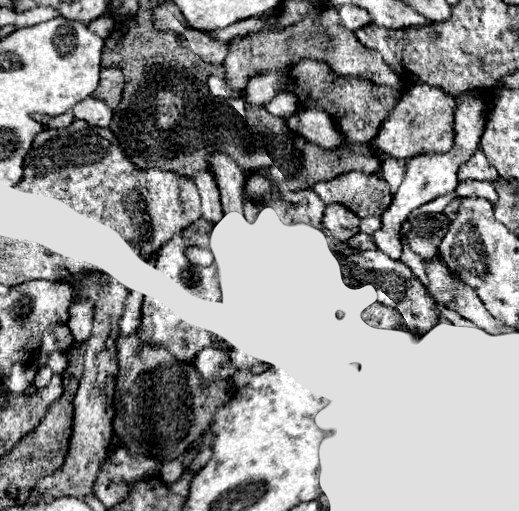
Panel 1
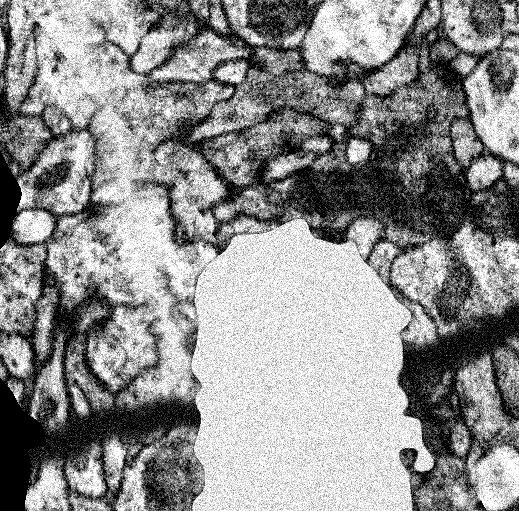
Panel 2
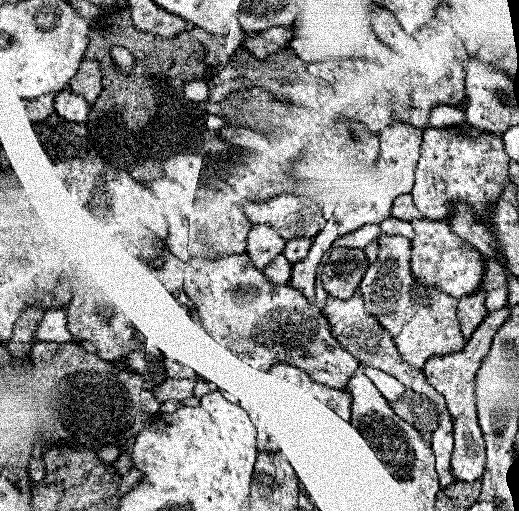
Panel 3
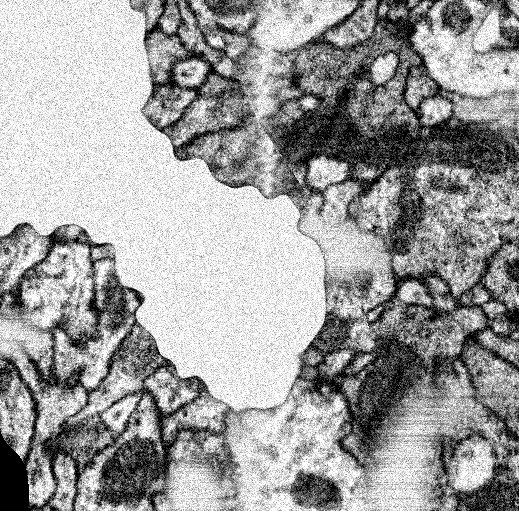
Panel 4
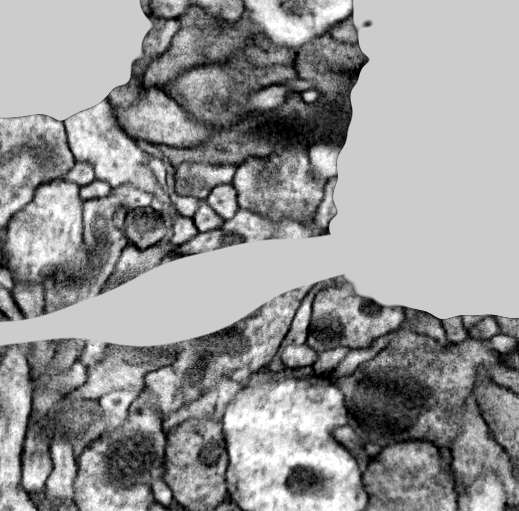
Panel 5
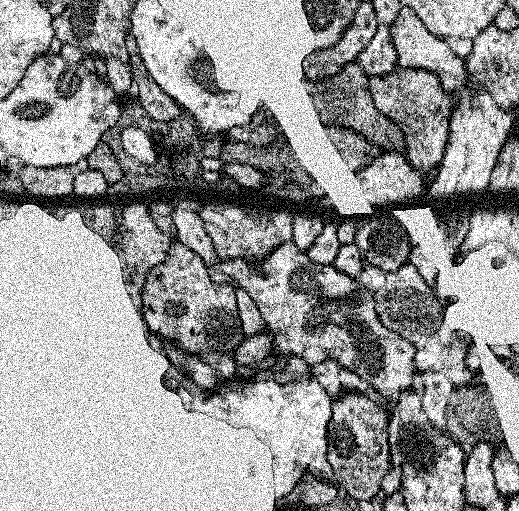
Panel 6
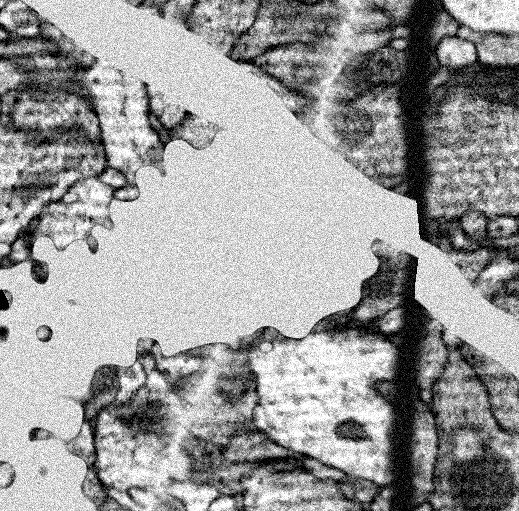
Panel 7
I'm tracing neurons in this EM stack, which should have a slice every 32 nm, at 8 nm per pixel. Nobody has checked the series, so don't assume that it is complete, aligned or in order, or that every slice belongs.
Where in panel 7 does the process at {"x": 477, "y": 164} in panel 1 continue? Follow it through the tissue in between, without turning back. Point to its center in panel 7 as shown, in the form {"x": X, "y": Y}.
{"x": 112, "y": 177}

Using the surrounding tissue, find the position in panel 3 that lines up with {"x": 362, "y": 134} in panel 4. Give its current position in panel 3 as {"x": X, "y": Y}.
{"x": 144, "y": 129}

